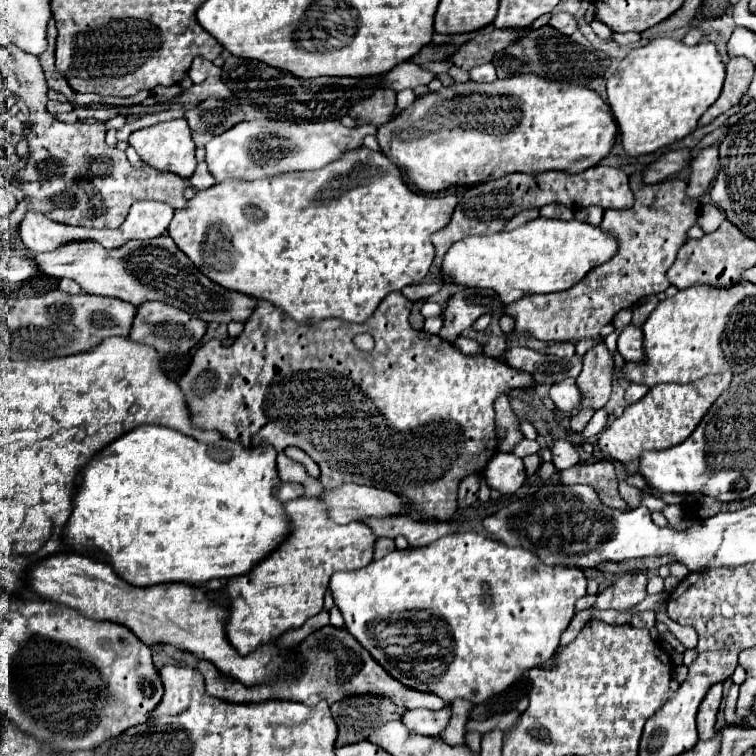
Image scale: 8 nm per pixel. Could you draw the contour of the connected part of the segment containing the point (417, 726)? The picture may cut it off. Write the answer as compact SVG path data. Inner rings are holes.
M443 708L443 710L407 710L401 718L401 722L411 730L411 732L419 732L425 736L439 736L441 730L445 728L447 720L451 716L451 708Z

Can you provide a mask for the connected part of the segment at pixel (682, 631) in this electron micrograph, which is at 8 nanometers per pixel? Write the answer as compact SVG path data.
M655 612L657 614L657 622L665 622L667 628L675 634L675 638L685 646L685 648L693 648L697 646L697 632L693 628L685 628L685 626L677 626L667 614L663 612Z

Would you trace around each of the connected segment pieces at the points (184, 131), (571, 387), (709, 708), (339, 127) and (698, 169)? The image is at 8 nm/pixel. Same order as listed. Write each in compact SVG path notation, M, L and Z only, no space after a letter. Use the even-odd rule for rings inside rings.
M169 120L169 122L159 122L149 128L141 128L129 136L129 144L137 150L139 158L147 162L149 166L165 172L179 174L183 178L189 178L191 172L195 172L195 146L191 140L191 130L187 126L187 120Z
M563 380L551 386L551 400L561 412L573 412L581 404L581 392L575 380Z
M717 682L715 686L711 686L709 694L703 698L699 712L697 712L697 730L699 730L699 738L701 740L709 740L715 734L715 720L717 720L717 710L721 704L721 682Z
M251 120L233 126L231 130L213 136L205 146L207 166L217 182L223 180L257 180L265 176L275 176L281 172L295 170L319 170L325 164L337 160L345 150L363 144L367 134L375 134L375 126L345 128L339 120L327 122L279 122L279 120Z
M717 144L699 150L699 154L691 162L691 178L689 178L689 188L687 188L687 194L691 198L701 200L701 196L707 192L709 184L715 178L717 164L719 164L717 162Z

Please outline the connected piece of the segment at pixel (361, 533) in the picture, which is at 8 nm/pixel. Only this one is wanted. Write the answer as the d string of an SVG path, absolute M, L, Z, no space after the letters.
M297 498L283 502L283 510L289 518L291 530L285 540L257 566L253 566L247 574L231 578L221 592L229 598L229 618L225 622L225 632L231 646L241 654L249 654L259 646L279 638L287 630L295 630L305 624L307 618L315 616L323 608L323 594L329 586L331 574L339 570L359 570L373 560L373 544L377 536L363 524L363 522L349 522L349 524L335 524L319 498Z

